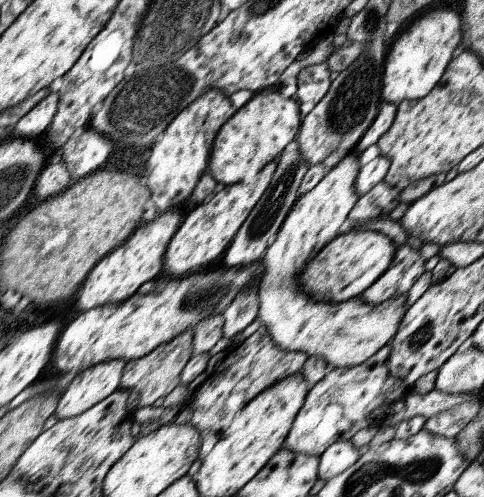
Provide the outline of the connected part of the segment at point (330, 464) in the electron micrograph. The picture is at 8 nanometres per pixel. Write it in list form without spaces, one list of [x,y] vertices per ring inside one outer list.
[[[350,441],[334,442],[319,458],[318,476],[322,480],[330,480],[341,474],[359,460],[360,452]]]

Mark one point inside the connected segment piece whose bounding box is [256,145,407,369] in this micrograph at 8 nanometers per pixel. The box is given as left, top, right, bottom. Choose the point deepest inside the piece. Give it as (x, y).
(346, 334)

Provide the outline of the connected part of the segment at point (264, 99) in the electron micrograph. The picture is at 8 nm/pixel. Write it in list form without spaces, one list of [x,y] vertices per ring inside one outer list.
[[[277,87],[264,89],[256,93],[253,98],[237,110],[237,112],[220,128],[212,152],[210,152],[210,164],[208,164],[208,174],[216,180],[217,184],[224,184],[226,187],[240,183],[251,177],[255,177],[266,164],[279,157],[284,149],[299,134],[300,126],[303,122],[301,111],[297,100],[284,98]]]

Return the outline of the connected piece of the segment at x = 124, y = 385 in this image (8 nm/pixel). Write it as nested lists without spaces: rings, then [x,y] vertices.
[[[191,328],[182,332],[182,334],[178,334],[174,340],[170,340],[166,344],[160,344],[160,346],[143,358],[127,362],[120,388],[138,394],[138,409],[152,406],[158,398],[168,396],[174,388],[180,385],[182,368],[188,364],[188,360],[193,356],[192,342],[193,330]]]

